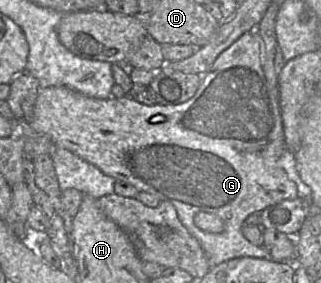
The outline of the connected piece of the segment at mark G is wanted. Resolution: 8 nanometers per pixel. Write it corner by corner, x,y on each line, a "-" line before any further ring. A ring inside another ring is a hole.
252,28
243,33
227,49
221,52
210,69
202,75
201,79
201,84
195,95
188,101
178,105
162,105
158,103
146,105
127,95
121,98
113,96
106,99
93,98
65,86
40,88
29,127
34,133
47,136
55,146
69,150
81,159
93,164
104,174
114,178
116,181
127,182
138,189
138,191
150,193
161,201
172,203
181,223
201,244
211,267
238,257
271,258
263,245
256,246
243,236
241,228
244,225
244,220
252,213
260,213
268,206
283,200
294,199
300,195
297,184
288,178
281,165
281,156
286,149
281,108
279,100
270,90
263,71
262,41
257,29
-
198,212
210,212
219,216
224,222
224,230
220,233
211,233
197,227
193,219

